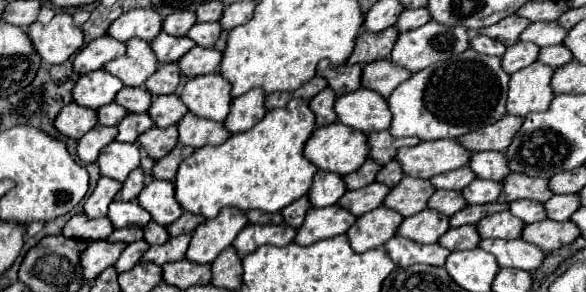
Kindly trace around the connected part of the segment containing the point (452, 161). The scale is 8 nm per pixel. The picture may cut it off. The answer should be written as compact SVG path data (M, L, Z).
M438 139L422 141L416 147L400 147L394 159L400 161L404 175L430 179L434 175L464 167L470 155L472 153L458 145L456 139Z

